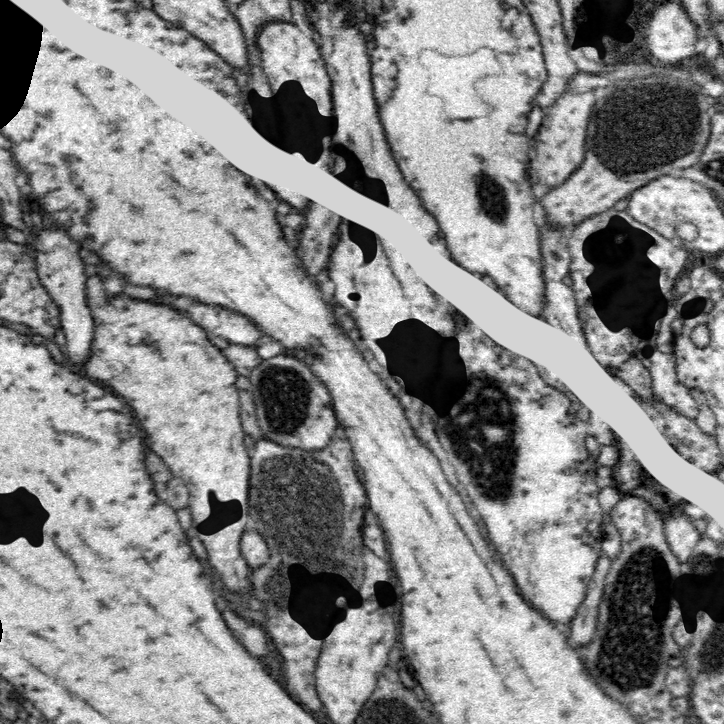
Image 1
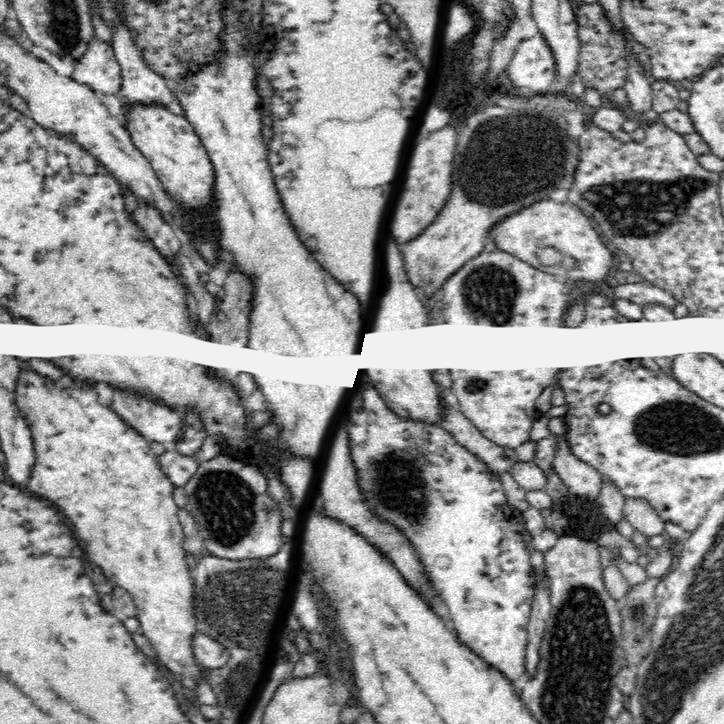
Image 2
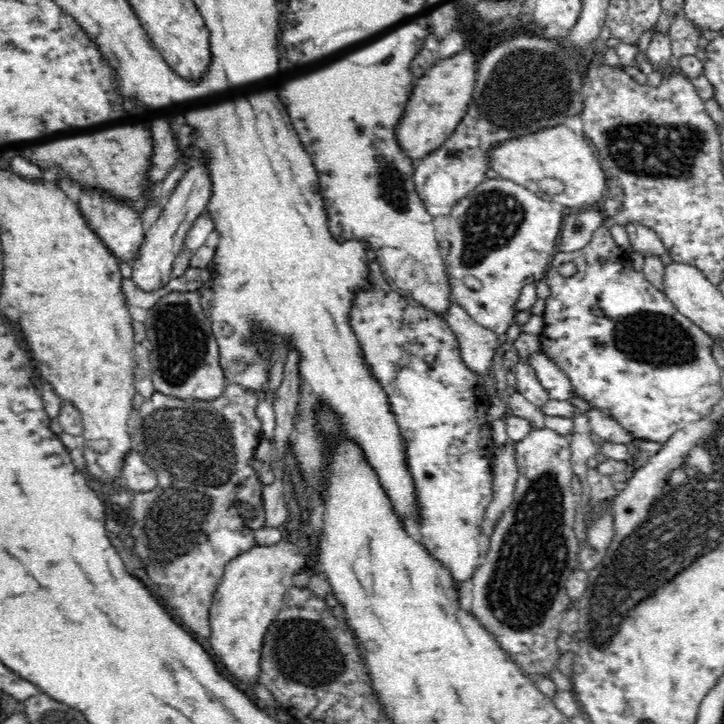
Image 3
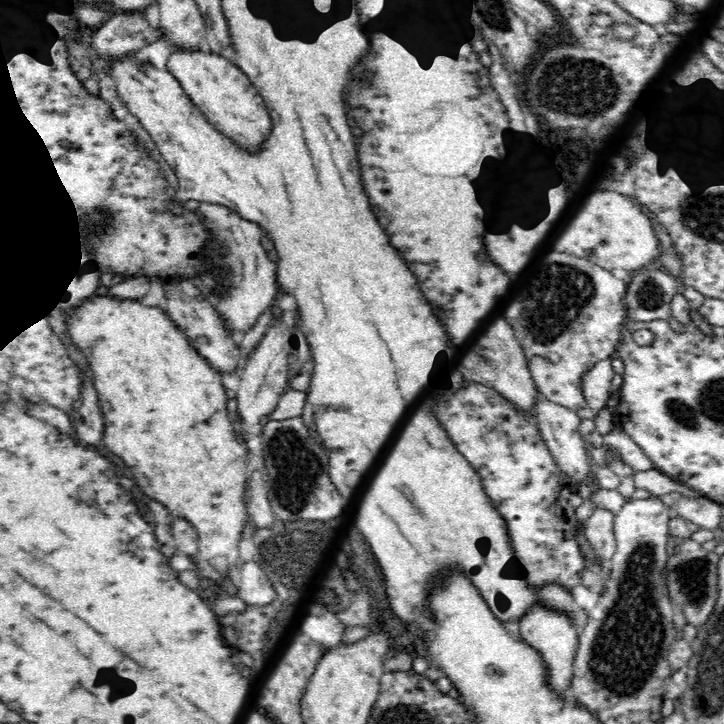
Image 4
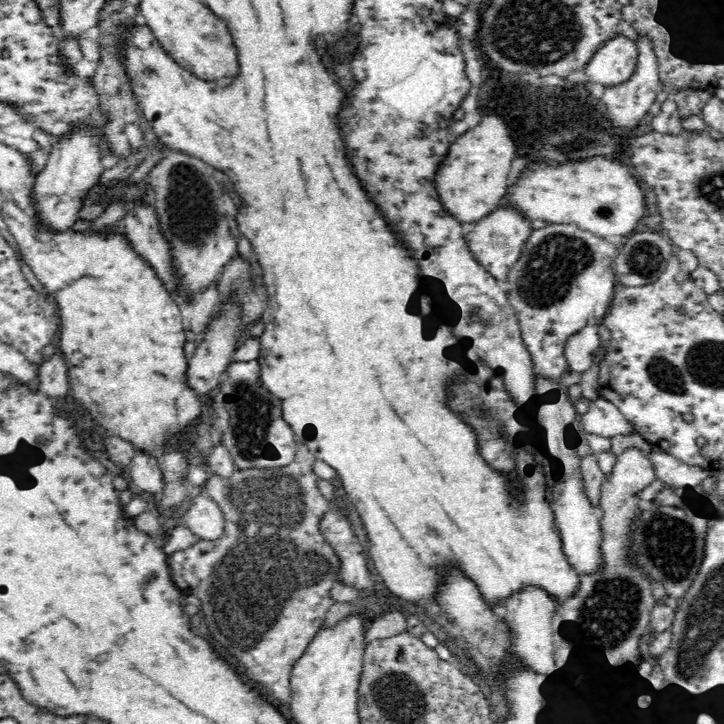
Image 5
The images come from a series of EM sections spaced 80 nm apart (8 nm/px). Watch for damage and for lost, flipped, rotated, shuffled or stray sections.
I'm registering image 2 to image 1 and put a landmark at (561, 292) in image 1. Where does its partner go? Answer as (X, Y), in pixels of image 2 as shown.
(441, 380)

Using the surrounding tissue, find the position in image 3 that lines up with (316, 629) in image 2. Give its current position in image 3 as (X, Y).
(284, 490)

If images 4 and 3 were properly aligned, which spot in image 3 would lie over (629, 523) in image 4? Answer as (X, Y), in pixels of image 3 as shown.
(537, 450)

